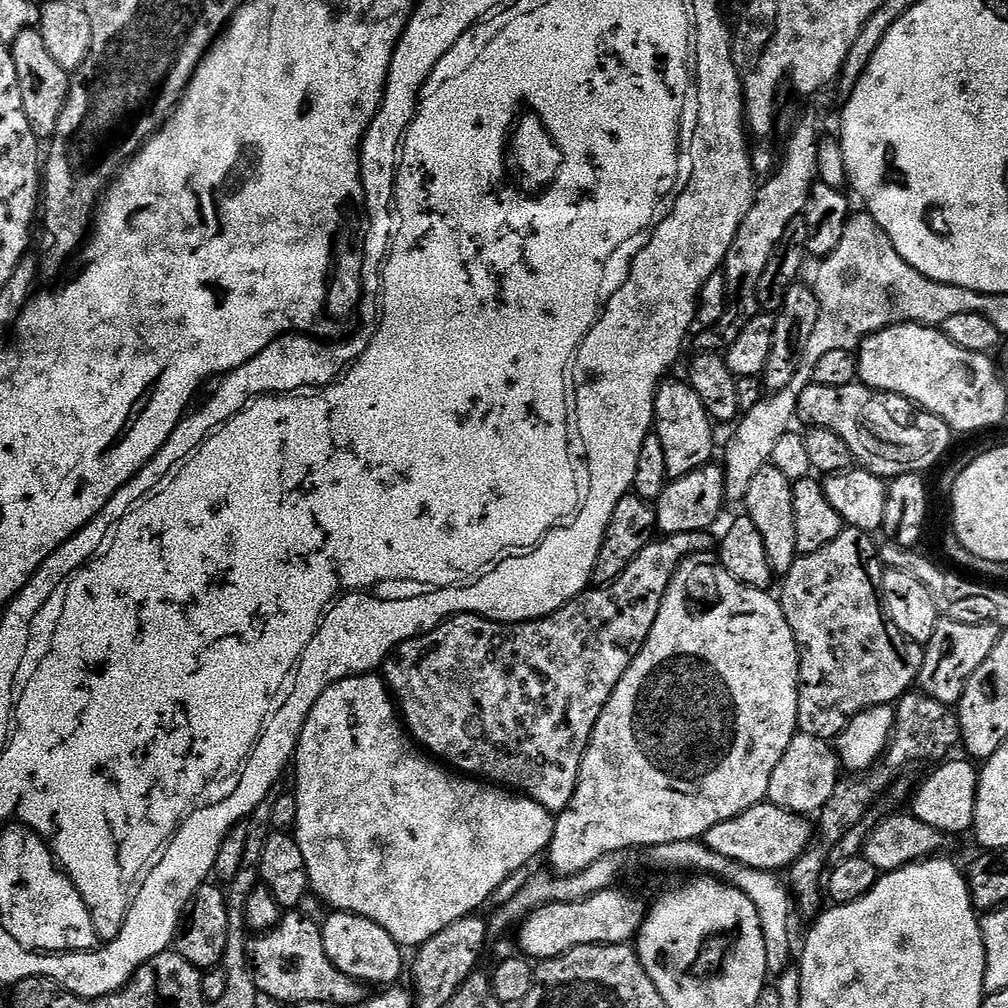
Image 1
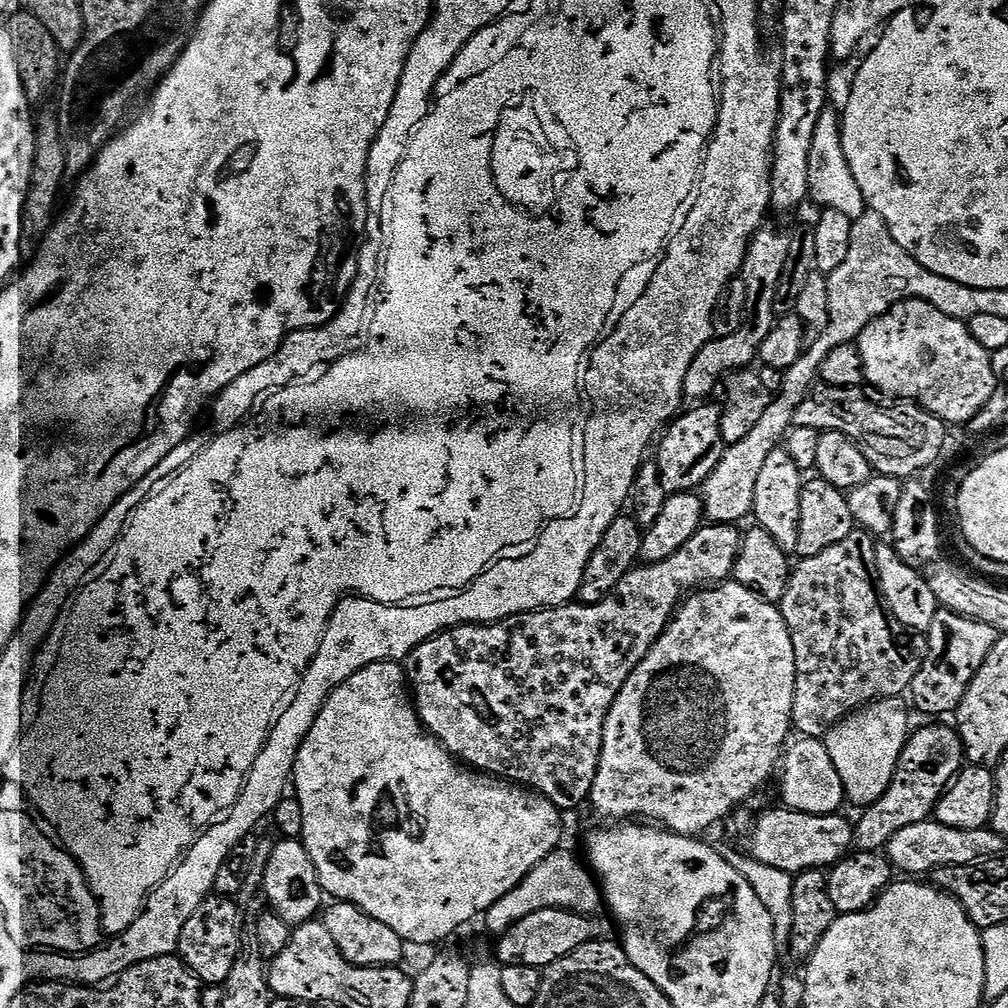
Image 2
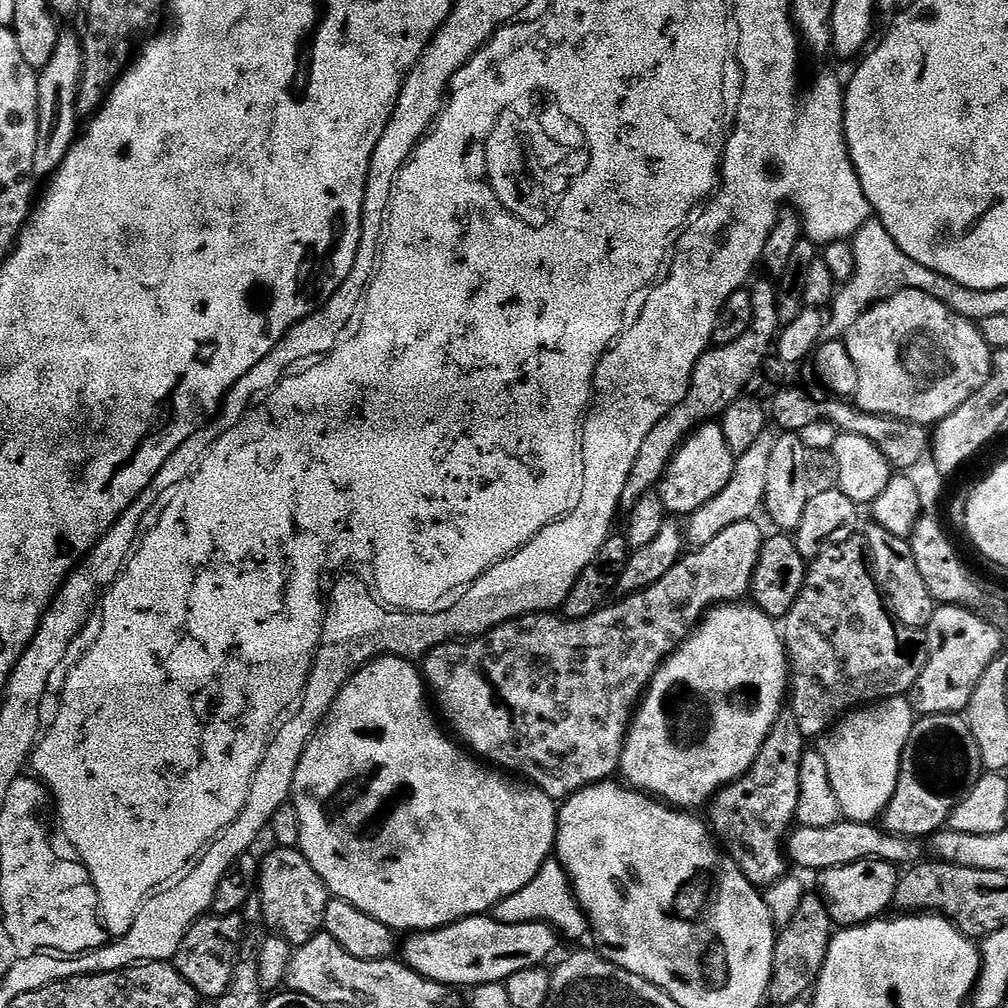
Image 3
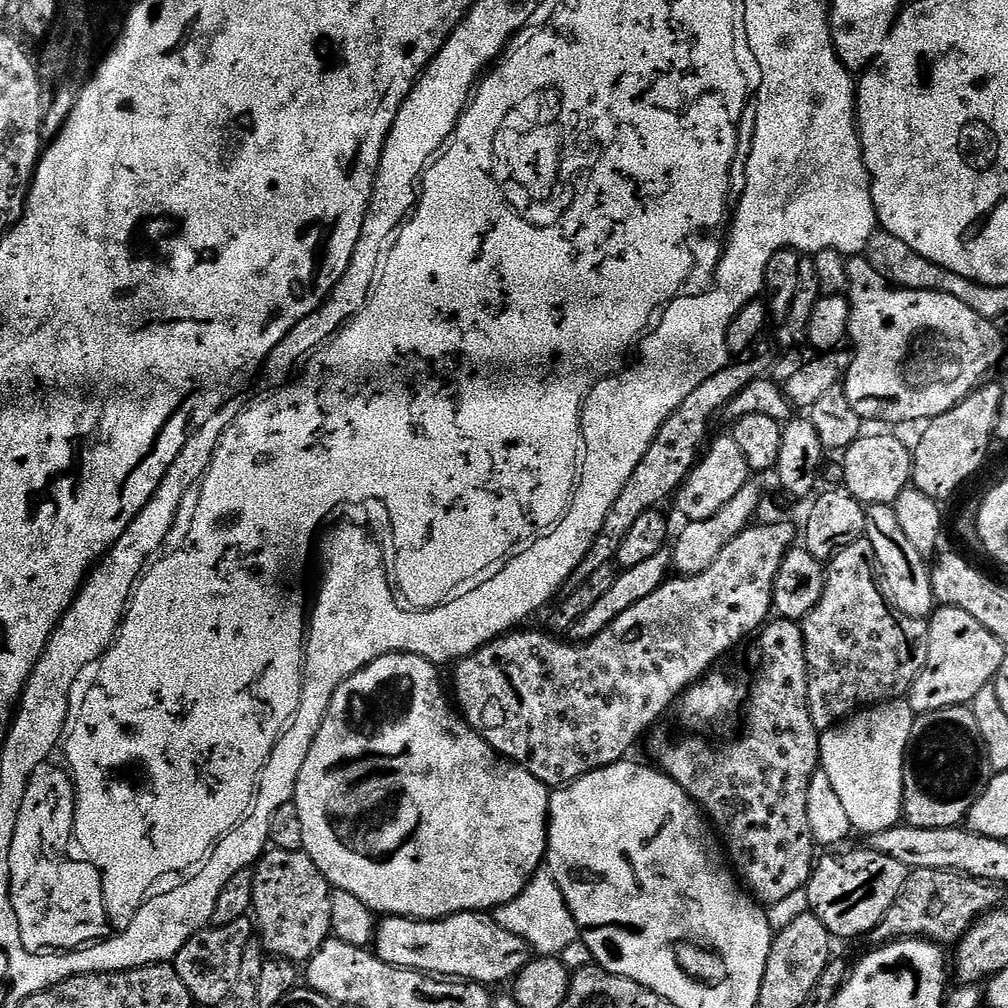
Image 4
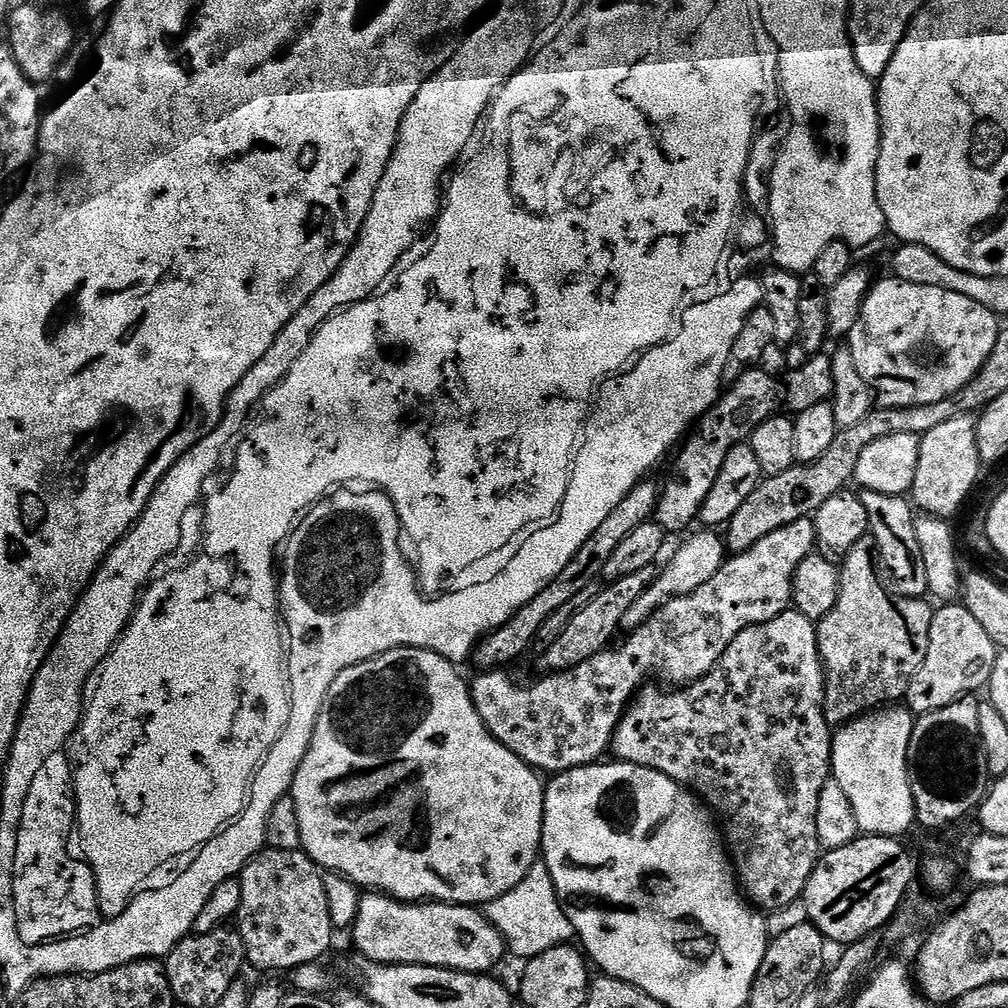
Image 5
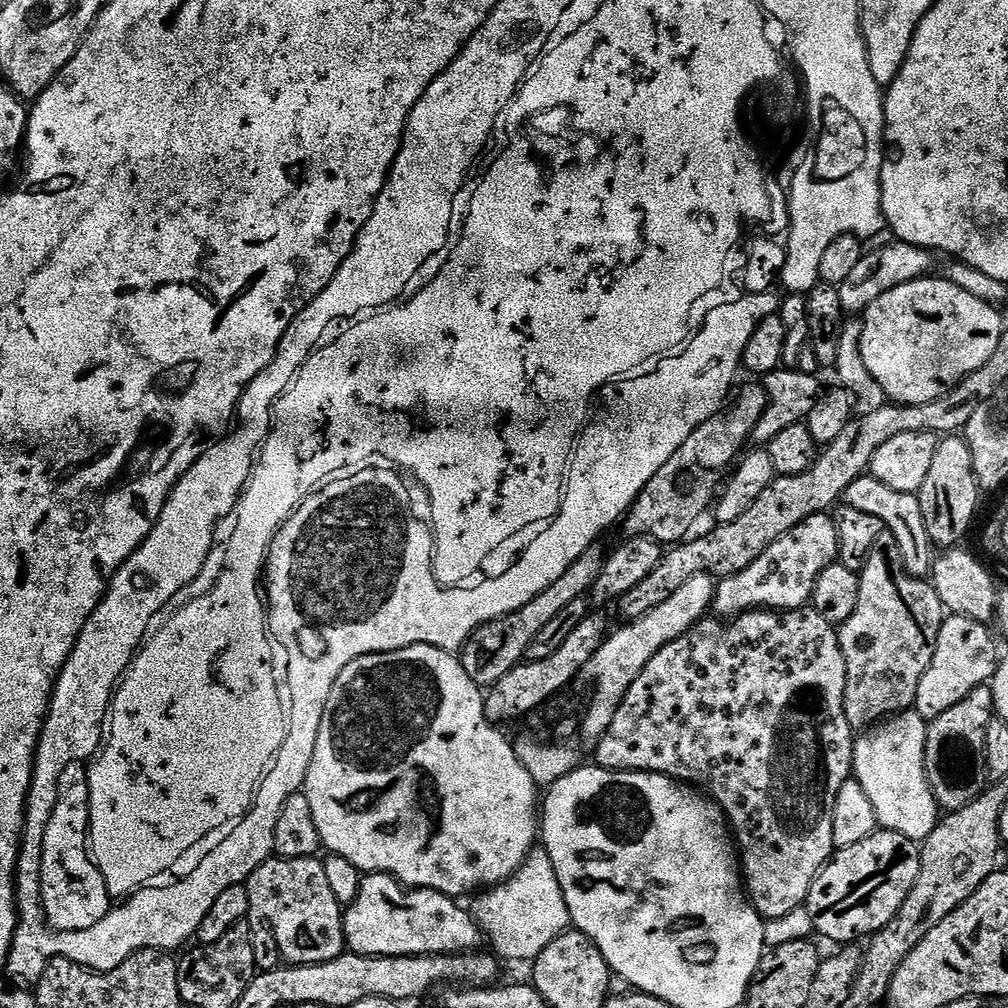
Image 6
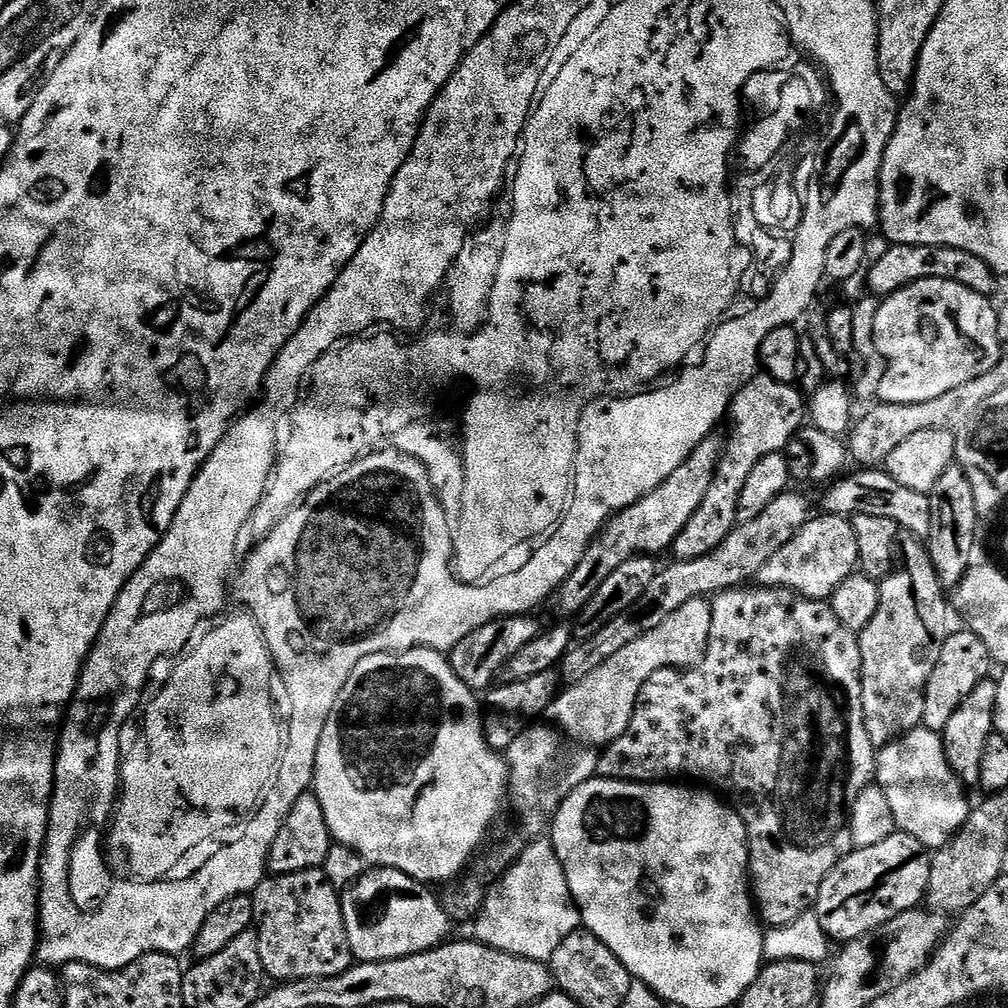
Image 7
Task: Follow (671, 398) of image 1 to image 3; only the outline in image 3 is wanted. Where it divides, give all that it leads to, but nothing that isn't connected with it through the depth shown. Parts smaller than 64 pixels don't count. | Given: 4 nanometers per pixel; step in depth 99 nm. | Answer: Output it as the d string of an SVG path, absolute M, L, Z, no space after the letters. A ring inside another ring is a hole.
M716 422L701 424L680 445L676 457L668 463L668 469L660 479L658 491L666 510L676 518L691 516L699 508L706 506L710 498L718 498L718 494L726 490L726 482L730 482L735 465L736 457L726 442L723 427Z

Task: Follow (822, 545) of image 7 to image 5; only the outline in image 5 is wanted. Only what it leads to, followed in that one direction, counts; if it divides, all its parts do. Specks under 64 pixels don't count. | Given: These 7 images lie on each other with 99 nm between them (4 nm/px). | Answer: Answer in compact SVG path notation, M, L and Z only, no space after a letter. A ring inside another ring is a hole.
M813 517L798 518L774 534L766 534L762 542L745 552L729 555L724 564L710 578L710 582L691 592L689 596L679 596L668 600L642 626L631 629L615 646L609 646L605 652L586 658L582 666L574 666L564 672L541 675L537 684L519 684L507 671L479 673L470 684L472 700L476 703L480 717L492 736L498 738L518 758L522 758L530 767L544 774L569 772L572 768L584 768L587 764L603 761L609 755L612 739L620 719L627 712L637 692L649 683L648 676L661 676L668 686L687 686L700 680L726 654L730 642L755 624L770 622L778 614L793 607L792 579L808 556L817 551L816 522Z

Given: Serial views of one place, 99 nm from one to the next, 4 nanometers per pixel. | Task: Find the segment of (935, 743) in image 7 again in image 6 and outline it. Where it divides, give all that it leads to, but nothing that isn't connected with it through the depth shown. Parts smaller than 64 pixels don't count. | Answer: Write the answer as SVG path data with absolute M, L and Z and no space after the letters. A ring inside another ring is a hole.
M914 710L902 712L883 721L878 730L857 735L850 757L856 771L854 778L862 790L866 790L866 798L870 798L874 806L877 825L917 842L923 842L938 823L938 805L924 769L928 725L929 721L923 720Z

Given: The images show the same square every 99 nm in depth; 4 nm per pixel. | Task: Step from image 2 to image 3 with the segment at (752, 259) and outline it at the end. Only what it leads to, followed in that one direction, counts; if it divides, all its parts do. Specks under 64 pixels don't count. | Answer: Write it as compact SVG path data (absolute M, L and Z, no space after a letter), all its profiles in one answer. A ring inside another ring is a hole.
M760 280L756 285L751 285L752 293L752 321L742 334L742 338L734 338L734 342L729 344L718 344L709 347L707 352L698 358L698 366L694 366L692 384L688 388L686 398L678 402L646 434L646 442L642 442L642 450L638 450L638 458L634 458L634 470L630 470L630 478L626 482L626 490L622 490L620 499L620 512L627 514L634 510L638 498L642 494L653 491L659 485L660 479L664 476L664 471L668 469L668 463L676 457L676 452L680 445L700 427L723 417L724 411L741 396L749 391L748 383L760 372L760 367L764 364L768 352L773 351L774 345L779 337L780 311L776 305L777 285L768 280Z

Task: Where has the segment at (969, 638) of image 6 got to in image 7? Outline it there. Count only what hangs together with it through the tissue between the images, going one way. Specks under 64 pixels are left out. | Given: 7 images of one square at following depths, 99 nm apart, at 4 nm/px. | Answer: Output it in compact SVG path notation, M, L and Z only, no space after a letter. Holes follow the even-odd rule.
M967 630L949 631L938 654L938 666L934 666L934 674L930 674L926 682L923 727L932 732L943 733L954 710L958 710L958 706L966 702L966 694L970 694L970 690L974 690L974 686L978 686L978 682L982 682L989 675L988 667L988 651L986 646L982 646L982 638L978 638L978 634Z

